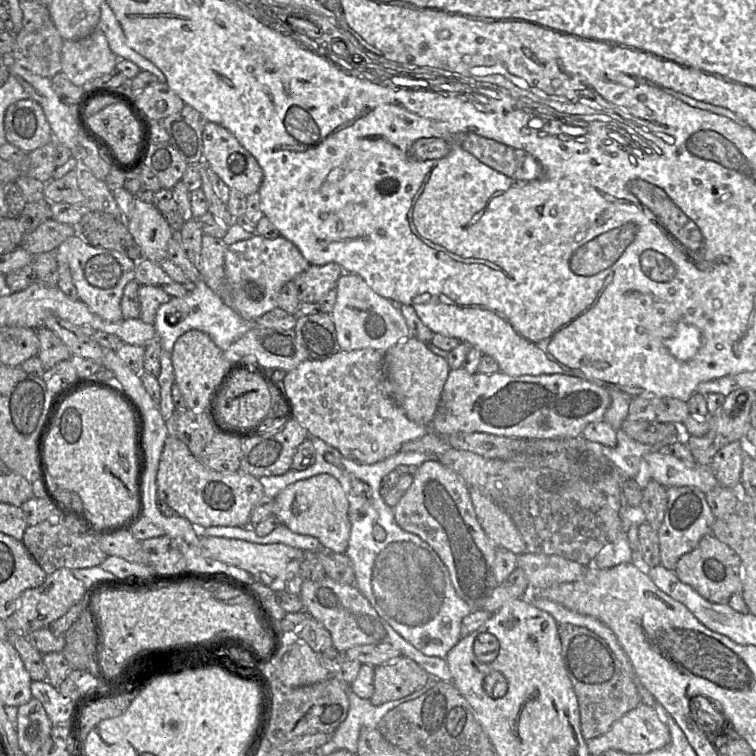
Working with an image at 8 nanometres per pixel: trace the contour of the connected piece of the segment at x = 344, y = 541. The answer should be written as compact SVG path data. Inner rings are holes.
M318 474L288 485L274 498L273 515L292 532L317 538L322 547L346 554L351 524L349 503L340 482L330 474Z

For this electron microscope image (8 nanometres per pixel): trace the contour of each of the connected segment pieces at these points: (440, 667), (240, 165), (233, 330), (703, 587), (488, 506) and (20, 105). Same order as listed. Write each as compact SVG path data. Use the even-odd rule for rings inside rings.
M326 576L319 581L304 580L300 598L304 610L330 632L333 647L341 653L359 645L391 644L401 655L415 661L432 678L452 682L449 666L444 658L427 656L398 634L362 595L354 584L341 584Z
M208 121L203 129L202 142L203 161L230 189L237 190L245 196L258 192L263 180L263 171L257 160L227 129Z
M200 279L195 283L195 289L184 297L171 298L169 302L162 304L156 313L153 326L162 350L171 353L176 340L187 331L199 330L207 334L218 348L225 351L246 332L256 327L256 324L255 320L244 320L233 309L226 306ZM171 314L173 314L173 320L170 324L168 318Z
M705 535L697 547L680 557L675 570L678 579L691 586L711 603L726 604L735 593L741 593L741 561L737 553L714 535Z
M469 488L469 494L477 520L494 544L516 555L525 553L525 542L510 516L478 489Z
M33 99L18 100L7 108L4 131L6 141L25 153L54 142L44 111Z

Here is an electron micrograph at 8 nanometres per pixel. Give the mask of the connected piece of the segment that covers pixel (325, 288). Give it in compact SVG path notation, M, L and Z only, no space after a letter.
M337 263L310 265L292 282L298 290L301 302L318 303L329 291L335 289L338 279L344 273Z

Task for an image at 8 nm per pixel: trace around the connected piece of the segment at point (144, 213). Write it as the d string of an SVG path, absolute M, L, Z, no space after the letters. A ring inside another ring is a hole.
M134 196L132 213L127 219L127 227L136 243L140 246L144 259L156 264L160 264L167 259L168 244L176 234L152 203L144 203Z

